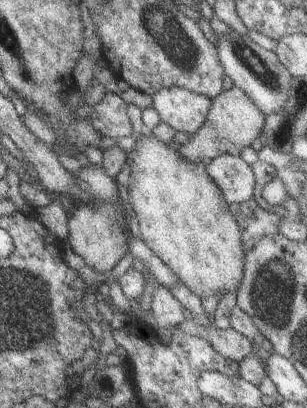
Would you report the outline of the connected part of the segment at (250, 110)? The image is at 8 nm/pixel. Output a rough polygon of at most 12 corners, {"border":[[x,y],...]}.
{"border":[[238,87],[210,99],[204,122],[180,138],[203,166],[260,138],[266,115]]}

